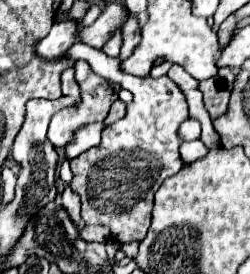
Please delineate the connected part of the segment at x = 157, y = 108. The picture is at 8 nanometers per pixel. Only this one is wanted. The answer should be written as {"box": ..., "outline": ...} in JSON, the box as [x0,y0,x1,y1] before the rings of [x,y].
{"box":[67,42,189,244],"outline":[[[75,42],[67,50],[67,58],[85,60],[91,70],[109,82],[119,82],[121,88],[133,94],[133,102],[127,106],[123,120],[109,124],[101,132],[101,142],[79,158],[71,160],[73,180],[69,188],[81,198],[81,218],[85,224],[103,224],[109,228],[111,238],[119,244],[145,238],[151,224],[153,194],[161,182],[179,172],[183,162],[179,158],[181,138],[177,134],[179,124],[189,118],[183,92],[167,76],[161,78],[137,78],[119,70],[119,58],[109,58],[101,50],[93,50],[81,42]]]}

